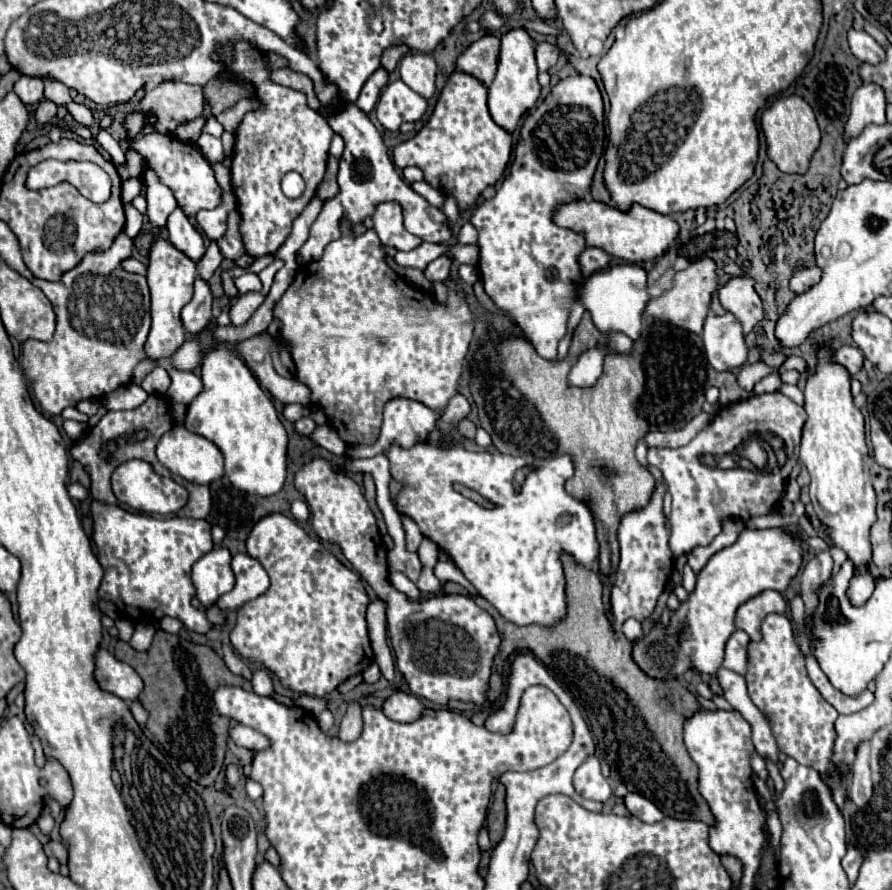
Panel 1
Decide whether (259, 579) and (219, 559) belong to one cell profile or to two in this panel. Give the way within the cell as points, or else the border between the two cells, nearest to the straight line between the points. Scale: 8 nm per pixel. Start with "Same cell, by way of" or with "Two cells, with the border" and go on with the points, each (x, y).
Two cells, with the border (215, 608), (216, 601), (223, 594), (230, 592), (235, 587), (235, 575), (233, 574), (233, 569), (231, 568), (232, 555)

